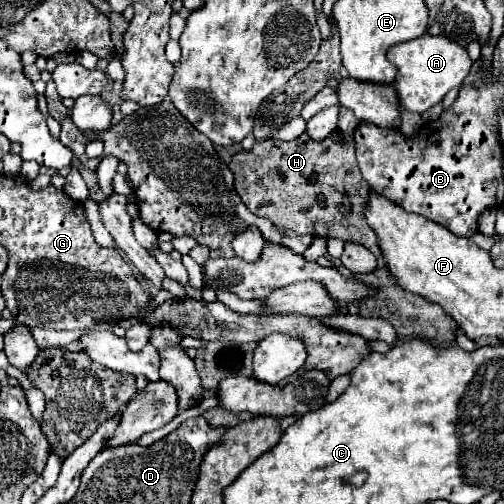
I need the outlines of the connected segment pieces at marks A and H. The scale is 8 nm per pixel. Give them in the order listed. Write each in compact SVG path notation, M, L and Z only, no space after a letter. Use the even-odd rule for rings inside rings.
M423 34L415 40L395 44L387 52L387 58L399 68L399 74L395 78L395 90L401 100L401 106L417 114L439 104L449 90L461 88L473 66L463 46L459 46L457 42L447 42L447 38L435 38L431 34Z
M335 130L323 142L307 138L307 132L301 134L301 140L291 142L263 140L249 152L237 152L229 162L229 170L235 176L237 194L257 216L297 234L359 242L381 258L377 234L365 220L373 190L363 180L355 162L353 134ZM269 204L275 204L275 210L263 210L263 206Z

